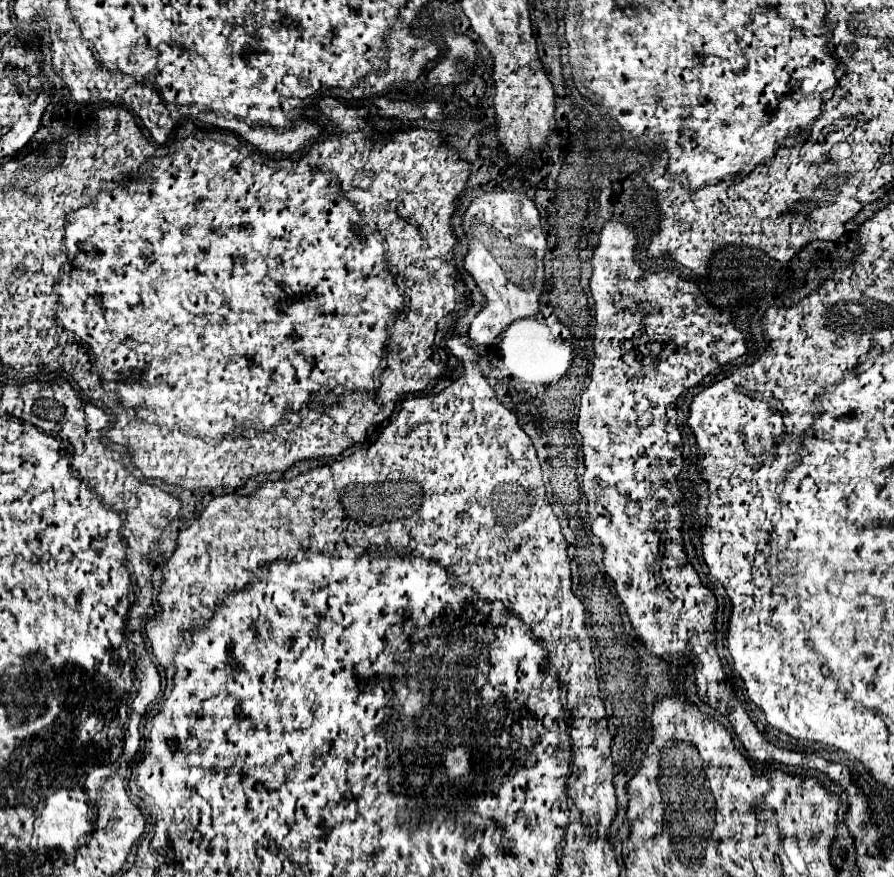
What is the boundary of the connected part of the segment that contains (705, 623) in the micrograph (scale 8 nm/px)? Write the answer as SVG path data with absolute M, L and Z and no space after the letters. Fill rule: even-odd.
M607 222L601 230L599 244L595 248L591 292L595 298L595 358L593 374L587 390L581 394L577 430L583 434L583 464L585 474L581 488L587 498L587 514L591 530L601 540L605 548L605 574L613 580L617 596L625 604L631 626L635 628L639 640L651 656L669 660L685 658L693 666L697 696L711 708L719 710L721 716L733 726L733 732L741 740L743 748L757 762L777 762L793 768L813 768L819 770L825 758L815 754L803 754L793 750L781 750L767 744L761 732L753 726L743 706L733 696L731 684L717 684L725 680L717 652L705 654L705 638L715 638L715 612L717 600L709 588L705 588L693 570L693 566L683 556L681 540L681 512L679 512L679 486L677 474L681 472L681 434L677 430L677 410L675 402L687 388L695 386L715 368L743 356L747 352L743 334L733 326L733 316L729 312L715 310L705 296L699 292L695 282L677 278L669 272L645 274L633 260L633 248L637 244L631 226L621 222ZM623 352L635 352L635 360L621 360Z

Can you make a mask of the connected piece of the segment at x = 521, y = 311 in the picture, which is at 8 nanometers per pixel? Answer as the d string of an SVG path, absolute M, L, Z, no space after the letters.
M485 192L475 198L463 216L469 238L465 268L487 298L487 306L475 316L469 338L477 344L491 344L511 322L539 314L539 296L545 288L543 256L547 238L541 230L535 204L519 192Z

